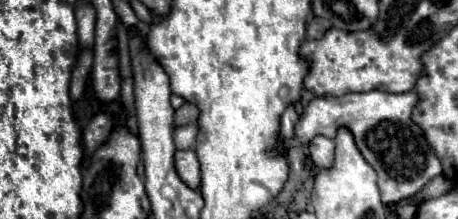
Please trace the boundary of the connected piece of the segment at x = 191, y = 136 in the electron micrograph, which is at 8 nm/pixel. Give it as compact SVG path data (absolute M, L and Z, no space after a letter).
M188 124L188 126L174 128L176 148L178 148L178 150L192 148L192 146L194 146L194 140L196 140L196 134L198 134L198 126L196 126L196 124Z

